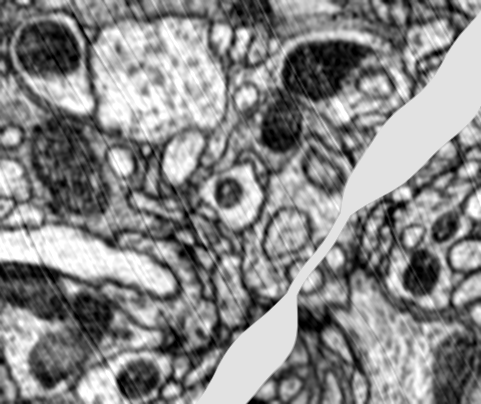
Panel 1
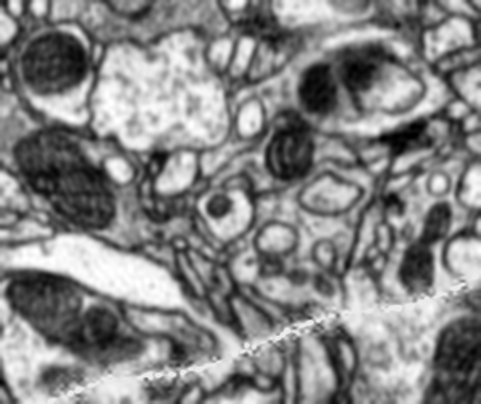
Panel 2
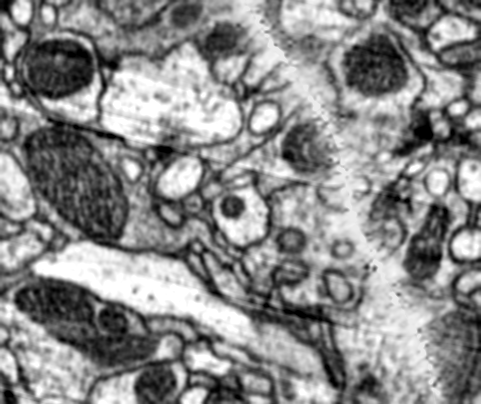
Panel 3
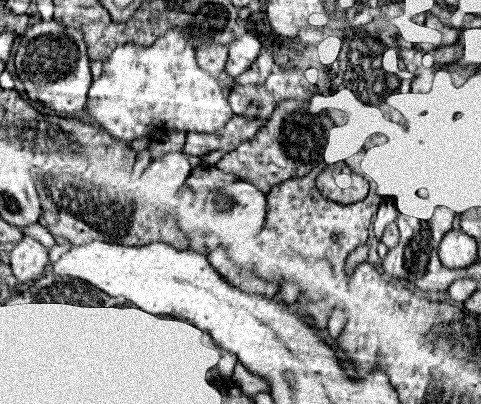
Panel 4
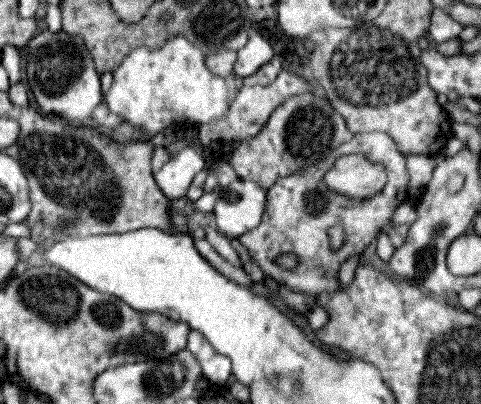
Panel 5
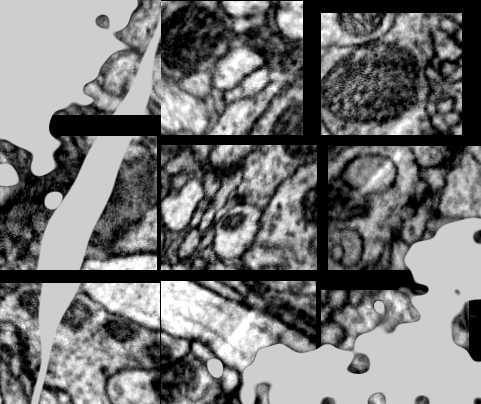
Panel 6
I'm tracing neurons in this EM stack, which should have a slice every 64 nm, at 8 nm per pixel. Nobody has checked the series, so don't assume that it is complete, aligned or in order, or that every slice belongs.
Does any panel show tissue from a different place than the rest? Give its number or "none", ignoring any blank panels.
none

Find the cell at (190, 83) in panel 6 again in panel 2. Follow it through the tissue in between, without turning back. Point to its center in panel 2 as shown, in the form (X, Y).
(222, 50)

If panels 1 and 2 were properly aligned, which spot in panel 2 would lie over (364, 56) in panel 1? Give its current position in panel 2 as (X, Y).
(382, 62)

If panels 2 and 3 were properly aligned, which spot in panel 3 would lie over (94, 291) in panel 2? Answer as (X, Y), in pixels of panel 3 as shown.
(103, 297)

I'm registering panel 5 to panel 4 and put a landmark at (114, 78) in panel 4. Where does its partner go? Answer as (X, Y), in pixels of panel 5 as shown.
(126, 80)

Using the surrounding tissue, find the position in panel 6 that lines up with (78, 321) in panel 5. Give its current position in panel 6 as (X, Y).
(93, 332)

